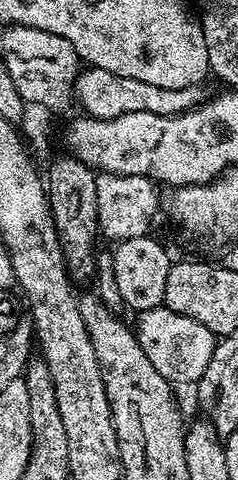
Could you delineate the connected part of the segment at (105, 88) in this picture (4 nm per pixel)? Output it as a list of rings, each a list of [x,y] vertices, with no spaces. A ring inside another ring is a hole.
[[[94,66],[85,68],[77,75],[75,87],[76,101],[81,101],[81,106],[90,118],[115,118],[127,112],[153,112],[159,116],[175,116],[188,110],[193,110],[206,101],[201,86],[188,86],[168,90],[159,88],[155,84],[143,84],[143,80],[131,80],[123,76],[115,76],[115,72],[107,72],[103,68]]]

